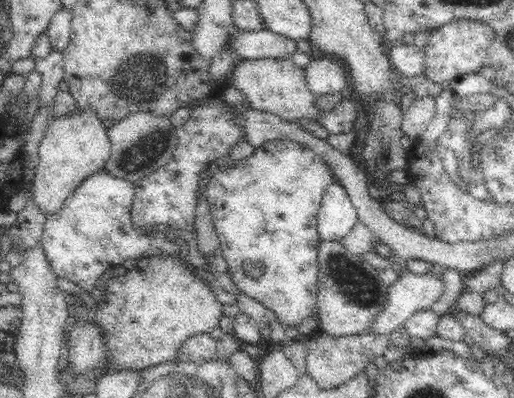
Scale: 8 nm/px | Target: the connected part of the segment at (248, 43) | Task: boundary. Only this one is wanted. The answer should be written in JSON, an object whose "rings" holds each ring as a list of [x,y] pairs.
{"rings":[[[266,28],[263,30],[234,31],[231,33],[230,50],[237,56],[237,62],[255,58],[287,58],[295,54],[296,41],[275,34]]]}

